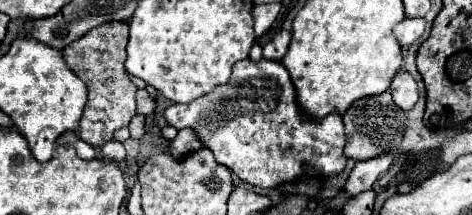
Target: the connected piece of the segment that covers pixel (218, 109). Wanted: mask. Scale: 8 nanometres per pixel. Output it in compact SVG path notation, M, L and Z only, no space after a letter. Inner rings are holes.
M238 61L226 85L220 85L198 101L170 105L164 111L164 119L176 129L194 127L220 165L226 165L242 181L262 189L296 181L310 175L310 171L314 171L314 177L332 177L346 165L342 153L346 143L342 115L334 111L322 119L312 119L298 109L290 75L276 61Z

